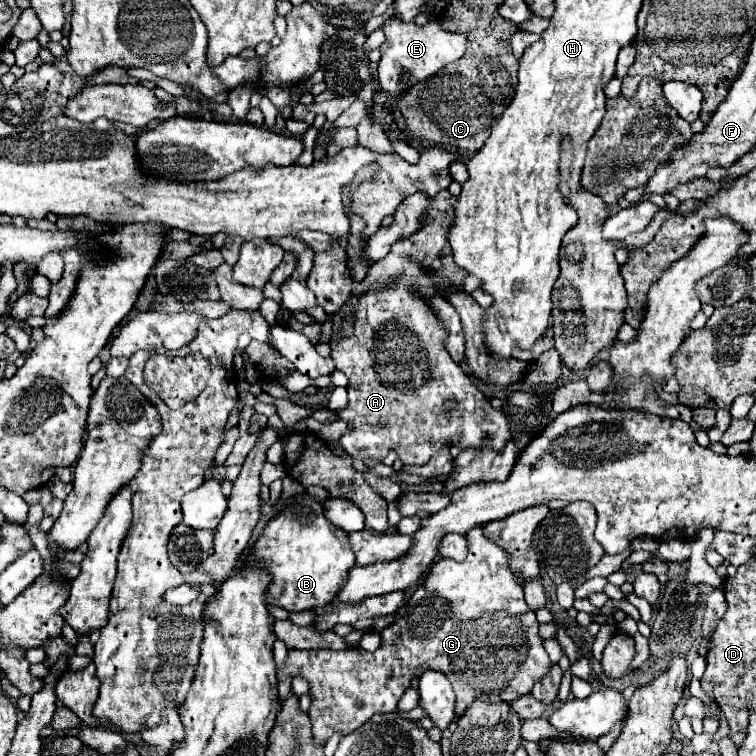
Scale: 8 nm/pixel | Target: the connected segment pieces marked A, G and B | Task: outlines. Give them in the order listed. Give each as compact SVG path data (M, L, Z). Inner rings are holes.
M389 277L377 281L377 285L359 295L355 305L343 305L333 315L335 335L331 339L331 357L335 367L343 371L349 379L349 403L345 409L335 411L335 421L343 419L353 425L353 429L339 437L341 447L357 457L371 457L381 461L387 451L395 451L405 465L425 465L443 445L459 445L461 449L481 445L491 445L493 449L503 449L505 441L513 437L509 423L501 411L495 411L489 399L473 385L471 377L463 367L453 361L445 349L445 339L449 335L443 319L431 309L429 301L419 301L411 289L407 289L407 277ZM345 323L351 323L353 333L343 335ZM445 401L457 401L451 413L443 413Z
M473 527L467 533L467 541L469 553L465 561L457 563L453 559L439 559L431 567L425 583L421 583L413 597L409 597L409 601L403 605L403 617L381 631L383 645L375 653L357 647L349 651L289 649L285 663L277 669L277 679L283 681L297 675L307 679L311 695L311 707L307 713L311 717L315 743L325 745L327 739L335 733L345 737L359 729L375 713L389 713L397 709L397 701L409 687L409 681L415 675L419 677L427 669L447 673L447 677L451 679L453 691L457 695L457 715L461 715L479 695L491 701L515 701L521 695L529 693L533 683L547 673L551 661L543 649L543 639L537 633L539 623L535 619L535 613L527 609L523 597L523 575L515 573L509 567L509 553L495 545L495 541L485 537L483 527Z
M303 497L287 505L265 525L261 537L251 549L251 557L257 561L261 559L267 571L273 575L267 591L267 601L271 605L283 607L285 611L307 611L329 605L347 579L347 569L355 565L355 555L347 533L365 529L363 521L365 517L361 509L349 499L329 497L321 505L317 499ZM341 529L347 533L343 533Z

